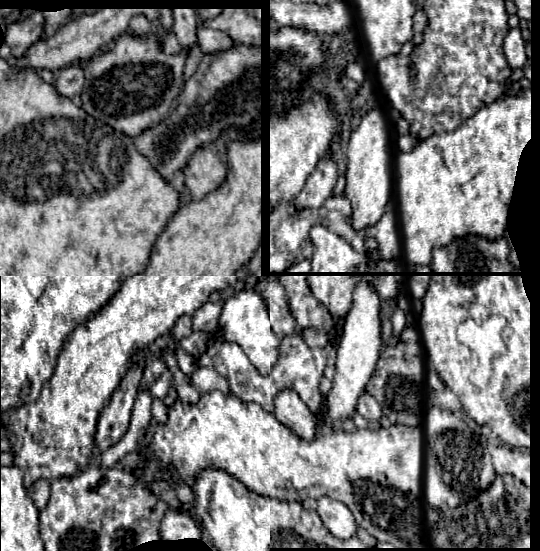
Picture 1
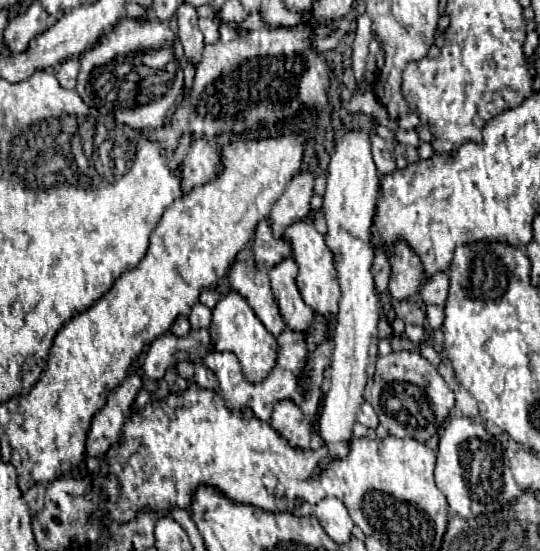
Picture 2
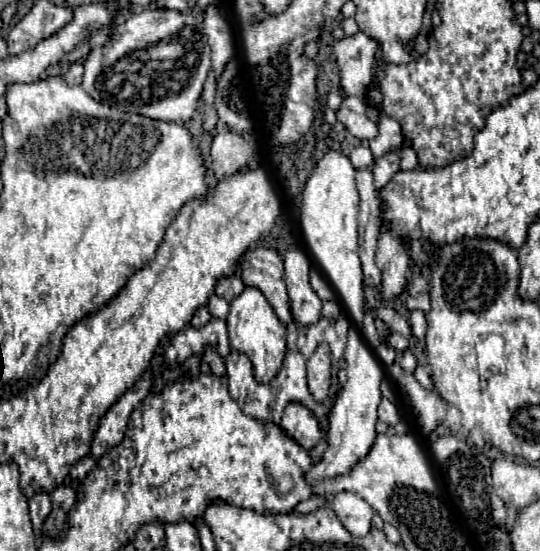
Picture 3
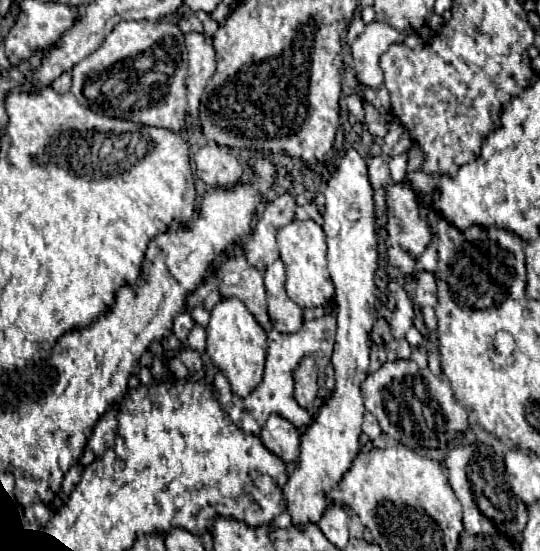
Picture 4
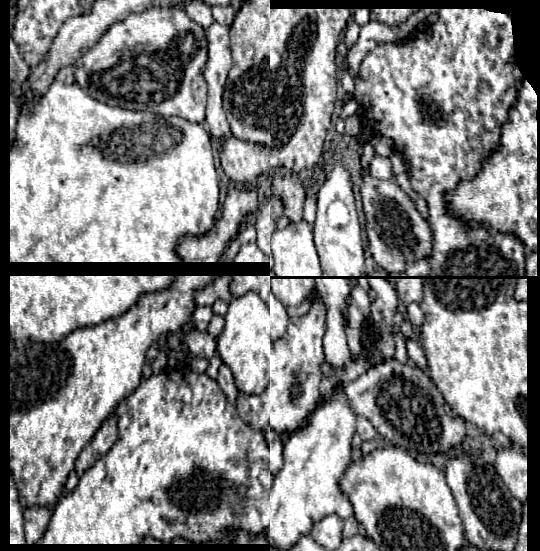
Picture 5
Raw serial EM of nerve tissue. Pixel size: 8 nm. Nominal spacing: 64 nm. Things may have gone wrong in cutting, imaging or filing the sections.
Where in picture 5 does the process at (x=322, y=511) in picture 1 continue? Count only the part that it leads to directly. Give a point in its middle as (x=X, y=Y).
(x=329, y=531)

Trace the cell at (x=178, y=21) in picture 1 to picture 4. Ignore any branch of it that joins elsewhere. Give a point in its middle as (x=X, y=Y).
(x=199, y=46)

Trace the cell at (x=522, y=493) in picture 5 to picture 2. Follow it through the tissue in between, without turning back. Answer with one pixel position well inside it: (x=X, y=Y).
(x=532, y=473)

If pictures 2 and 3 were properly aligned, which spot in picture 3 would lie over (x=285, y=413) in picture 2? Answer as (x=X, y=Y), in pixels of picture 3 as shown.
(x=299, y=406)

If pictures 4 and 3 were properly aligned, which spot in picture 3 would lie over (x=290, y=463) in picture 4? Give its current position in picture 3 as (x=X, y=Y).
(x=305, y=456)

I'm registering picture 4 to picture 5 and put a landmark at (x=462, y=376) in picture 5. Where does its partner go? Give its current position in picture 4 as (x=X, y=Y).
(x=473, y=381)

